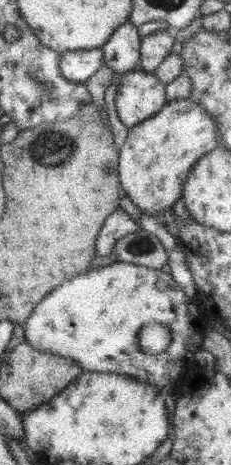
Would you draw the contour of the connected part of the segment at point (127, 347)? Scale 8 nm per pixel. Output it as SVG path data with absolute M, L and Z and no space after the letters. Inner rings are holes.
M117 260L104 267L91 267L87 272L74 275L56 286L34 306L25 322L24 335L35 350L73 359L83 371L126 374L161 389L174 383L184 373L186 362L193 360L194 354L201 348L199 346L203 340L203 330L197 328L203 328L203 324L197 318L203 316L200 316L199 309L194 306L194 300L185 295L171 274L165 273L161 268L155 270ZM151 320L170 328L172 341L163 355L147 356L140 347L138 332Z

